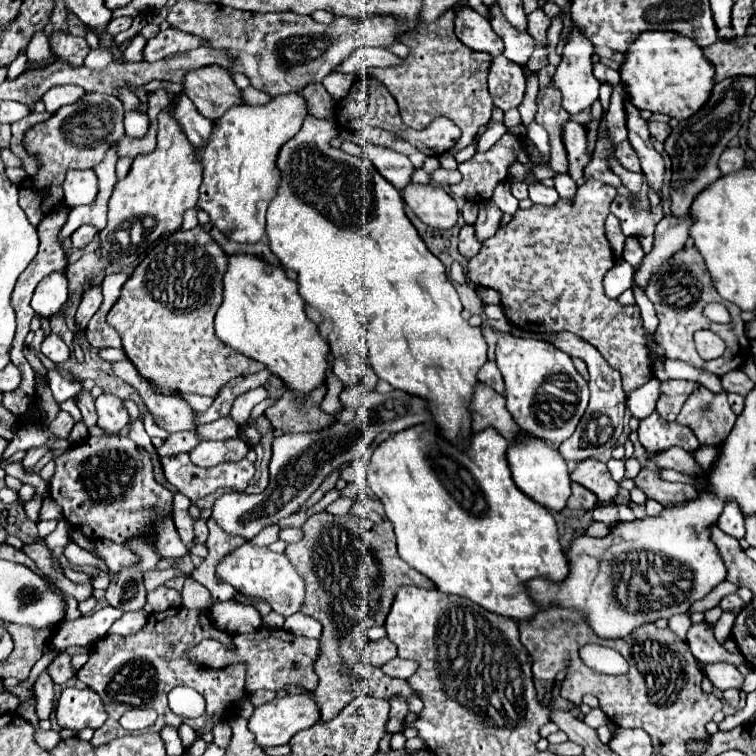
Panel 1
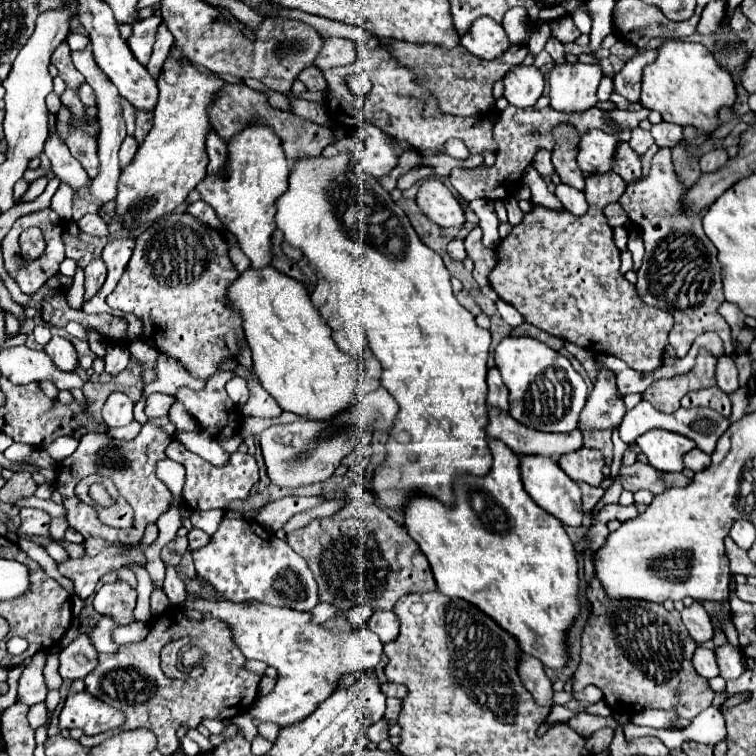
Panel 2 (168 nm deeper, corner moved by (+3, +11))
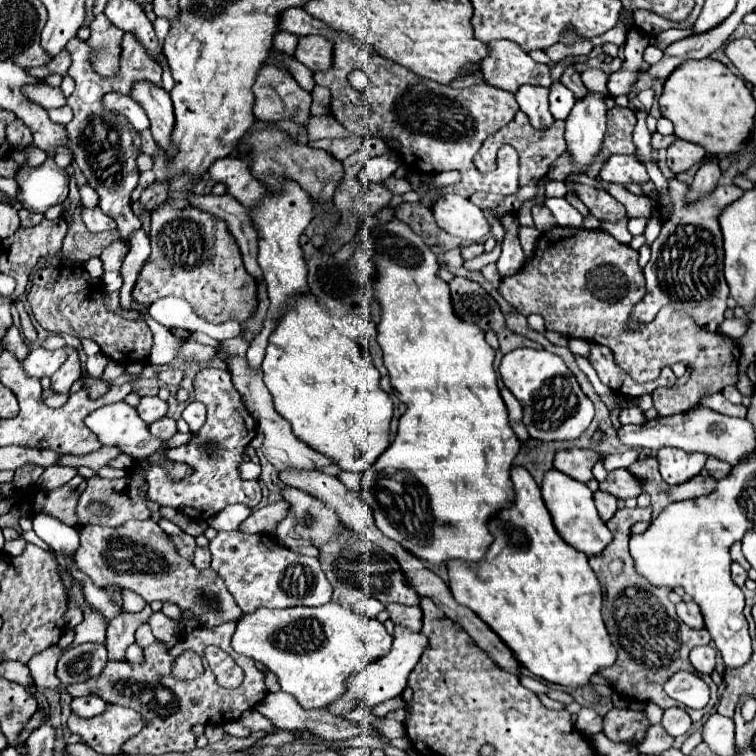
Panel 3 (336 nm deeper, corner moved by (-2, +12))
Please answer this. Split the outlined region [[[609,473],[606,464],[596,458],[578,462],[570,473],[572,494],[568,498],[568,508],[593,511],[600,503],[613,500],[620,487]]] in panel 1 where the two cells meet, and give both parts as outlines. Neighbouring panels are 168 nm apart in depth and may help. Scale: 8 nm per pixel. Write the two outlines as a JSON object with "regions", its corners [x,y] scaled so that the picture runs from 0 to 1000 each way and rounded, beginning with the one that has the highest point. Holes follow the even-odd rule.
{"regions":[[[[779,606],[765,611],[754,631],[757,638],[769,640],[770,646],[778,646],[779,651],[790,656],[794,667],[811,661],[820,647],[819,639],[813,638],[806,626],[800,612]]],[[[757,638],[755,640],[757,653],[751,659],[751,672],[758,675],[774,675],[779,676],[787,672],[791,665],[790,656],[786,656],[783,651],[779,651],[778,646],[770,646],[769,640]]]]}

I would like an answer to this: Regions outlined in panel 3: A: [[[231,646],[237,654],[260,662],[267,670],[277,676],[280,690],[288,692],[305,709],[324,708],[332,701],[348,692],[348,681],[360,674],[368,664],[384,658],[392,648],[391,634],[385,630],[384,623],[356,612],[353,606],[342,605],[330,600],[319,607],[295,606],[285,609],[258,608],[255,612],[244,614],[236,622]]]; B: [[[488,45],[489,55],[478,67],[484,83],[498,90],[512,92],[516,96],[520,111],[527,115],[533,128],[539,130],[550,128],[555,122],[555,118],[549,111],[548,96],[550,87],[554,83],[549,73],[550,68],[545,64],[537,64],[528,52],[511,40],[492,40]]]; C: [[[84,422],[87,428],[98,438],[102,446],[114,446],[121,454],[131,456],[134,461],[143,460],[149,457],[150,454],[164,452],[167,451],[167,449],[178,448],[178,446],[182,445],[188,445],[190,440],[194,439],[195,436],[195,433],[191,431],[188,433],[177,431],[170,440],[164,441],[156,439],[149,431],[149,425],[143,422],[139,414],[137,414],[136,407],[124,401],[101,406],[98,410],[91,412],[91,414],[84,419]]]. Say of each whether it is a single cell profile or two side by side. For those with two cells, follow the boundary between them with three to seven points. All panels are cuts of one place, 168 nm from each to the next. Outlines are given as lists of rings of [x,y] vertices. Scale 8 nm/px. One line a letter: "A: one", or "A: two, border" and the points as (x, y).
A: one
B: two, border (549, 89), (542, 85), (524, 84), (514, 94)
C: one

